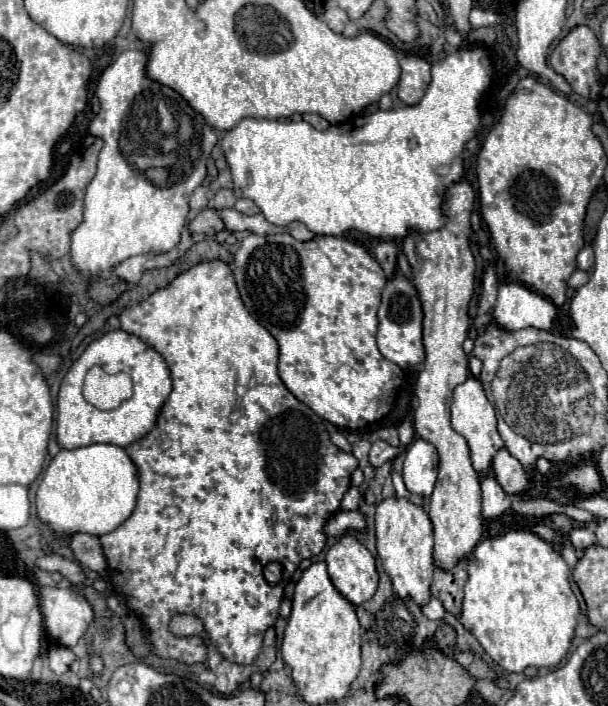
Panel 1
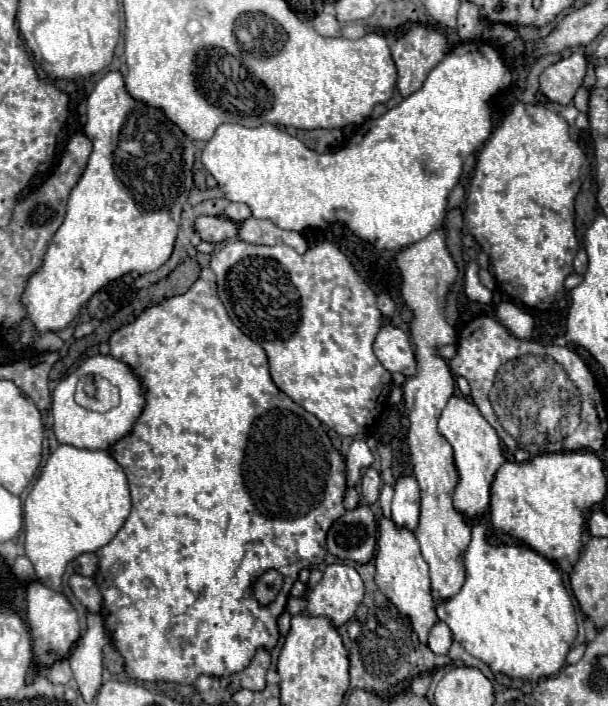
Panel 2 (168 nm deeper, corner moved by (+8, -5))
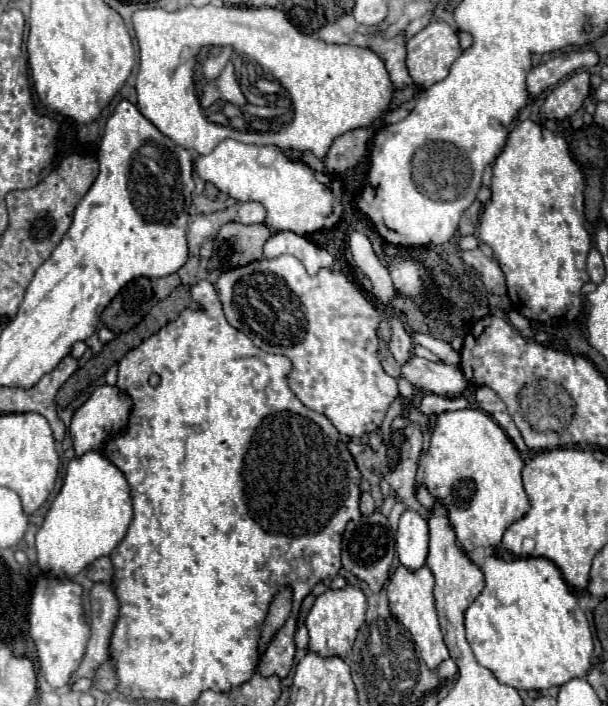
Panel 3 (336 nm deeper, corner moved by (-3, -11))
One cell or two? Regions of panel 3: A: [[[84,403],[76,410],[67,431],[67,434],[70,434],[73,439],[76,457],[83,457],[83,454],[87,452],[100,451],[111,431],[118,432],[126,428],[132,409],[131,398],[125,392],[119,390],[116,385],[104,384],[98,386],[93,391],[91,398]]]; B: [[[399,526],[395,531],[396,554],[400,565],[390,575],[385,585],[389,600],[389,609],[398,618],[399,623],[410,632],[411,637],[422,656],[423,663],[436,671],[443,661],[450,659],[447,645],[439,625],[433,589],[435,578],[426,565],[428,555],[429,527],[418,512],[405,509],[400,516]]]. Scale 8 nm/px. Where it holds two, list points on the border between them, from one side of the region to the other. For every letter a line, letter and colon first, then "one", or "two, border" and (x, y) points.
A: one
B: two, border (400, 565), (403, 565), (410, 571), (425, 565)

